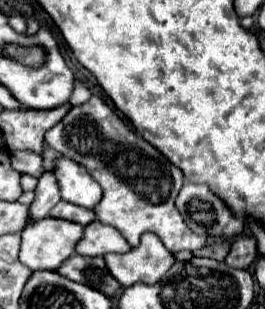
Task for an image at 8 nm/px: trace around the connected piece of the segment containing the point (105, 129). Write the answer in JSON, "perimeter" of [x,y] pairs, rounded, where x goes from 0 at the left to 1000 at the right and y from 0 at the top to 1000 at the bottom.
{"perimeter":[[[343,307],[336,327],[275,346],[223,405],[177,424],[170,456],[238,508],[328,540],[351,579],[389,605],[389,644],[358,670],[366,709],[434,735],[494,799],[525,793],[547,748],[600,761],[645,819],[691,806],[736,812],[781,793],[789,767],[736,761],[660,670],[660,638],[691,605],[691,553],[517,437],[381,314]]]}

